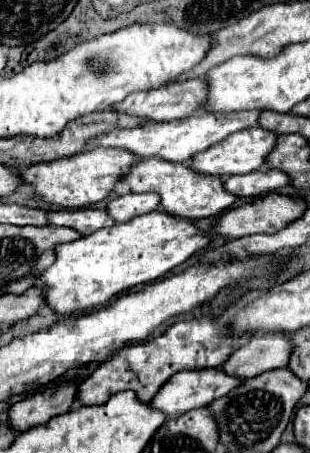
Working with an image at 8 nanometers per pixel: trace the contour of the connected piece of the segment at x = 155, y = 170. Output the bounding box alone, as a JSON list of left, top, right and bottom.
[125,157,239,219]

